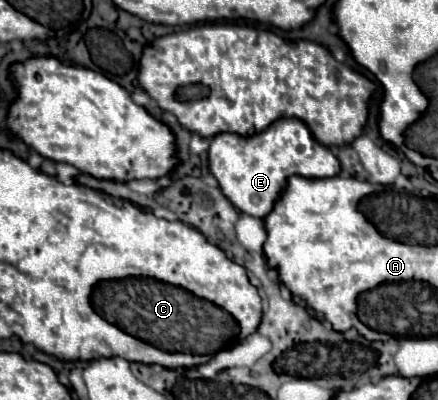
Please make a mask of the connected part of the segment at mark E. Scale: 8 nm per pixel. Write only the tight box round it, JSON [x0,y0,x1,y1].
[209,118,341,218]

